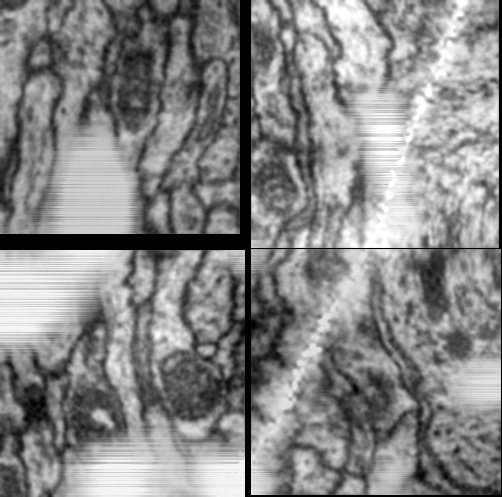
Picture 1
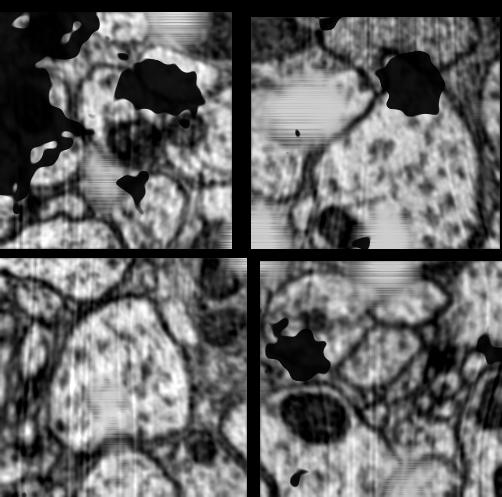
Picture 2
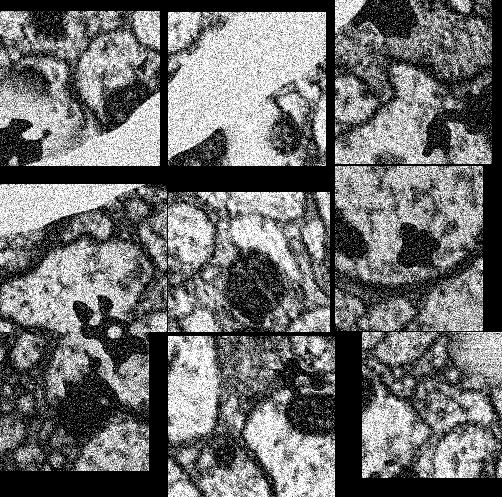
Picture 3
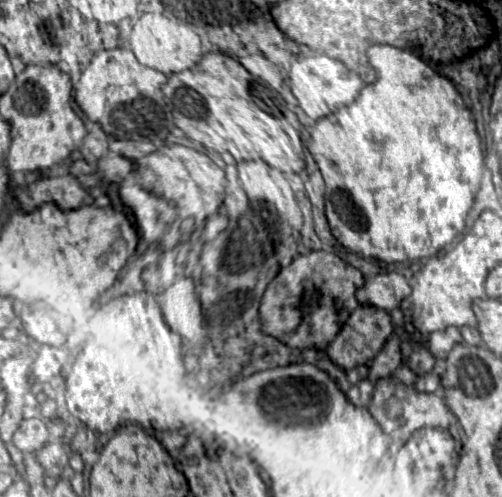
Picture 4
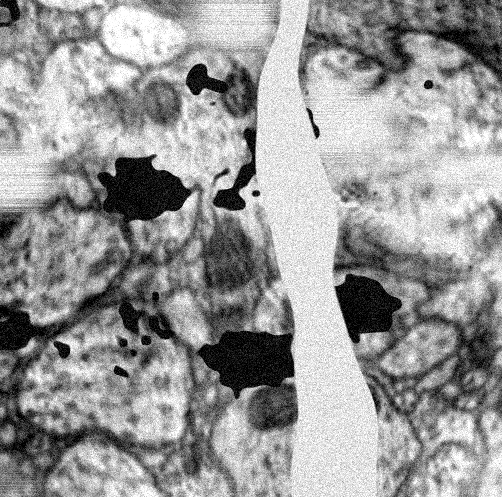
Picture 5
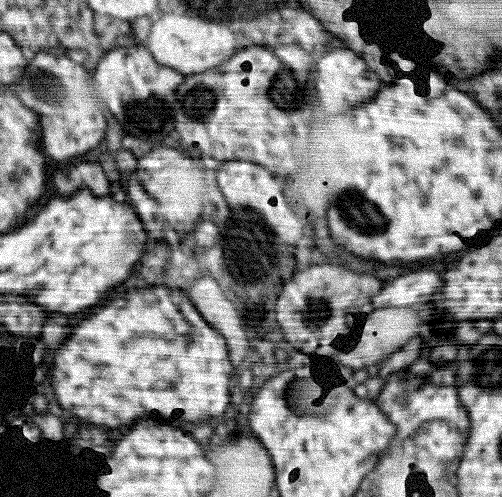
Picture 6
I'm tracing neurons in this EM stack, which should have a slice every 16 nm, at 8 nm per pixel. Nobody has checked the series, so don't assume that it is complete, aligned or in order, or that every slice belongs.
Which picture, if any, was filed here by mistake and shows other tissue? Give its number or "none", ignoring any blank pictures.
1

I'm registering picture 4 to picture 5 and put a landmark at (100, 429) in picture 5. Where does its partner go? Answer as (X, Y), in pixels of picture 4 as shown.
(132, 420)

